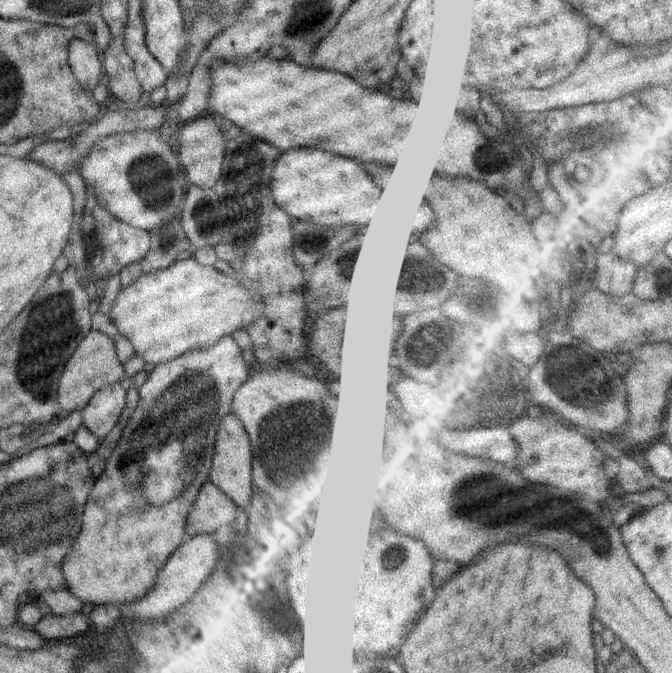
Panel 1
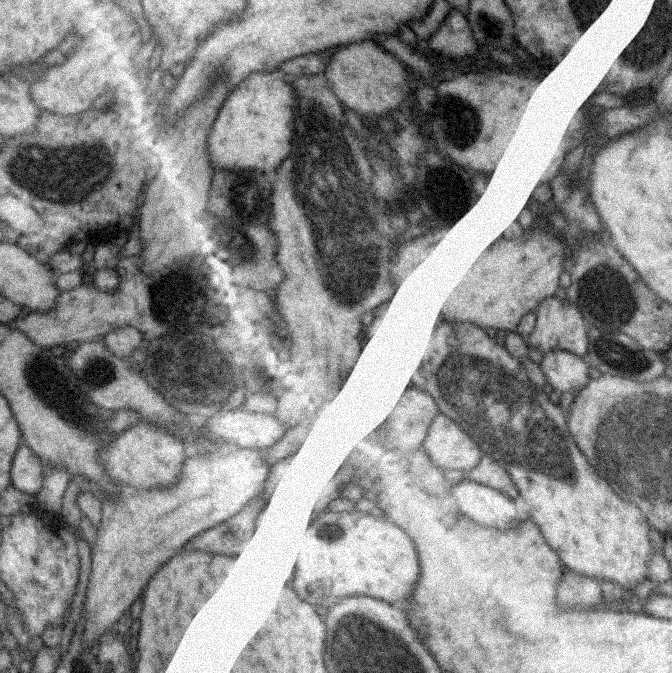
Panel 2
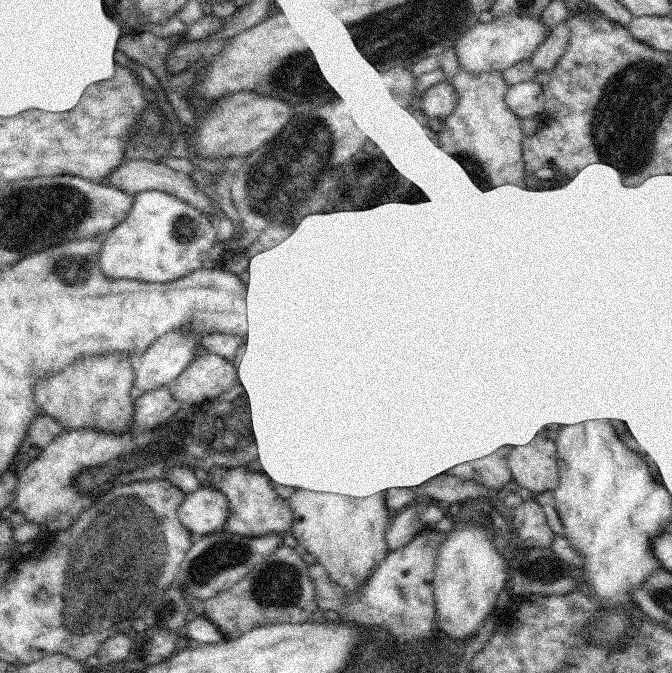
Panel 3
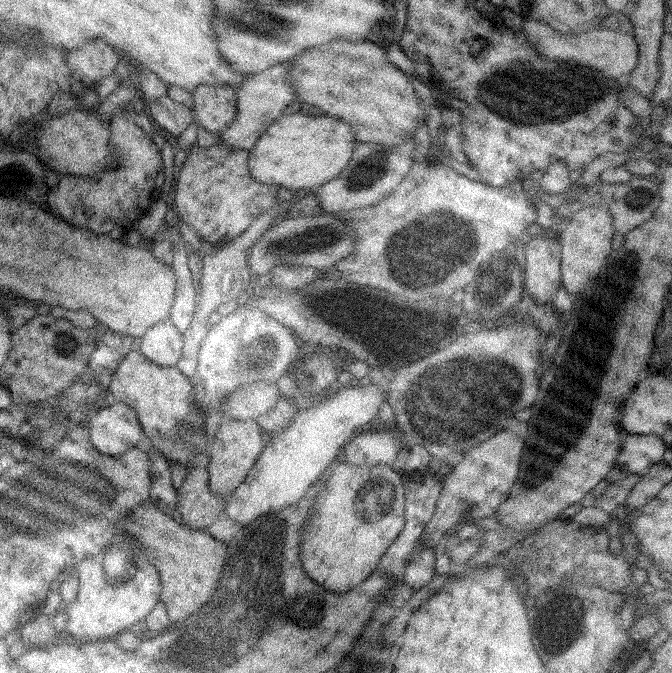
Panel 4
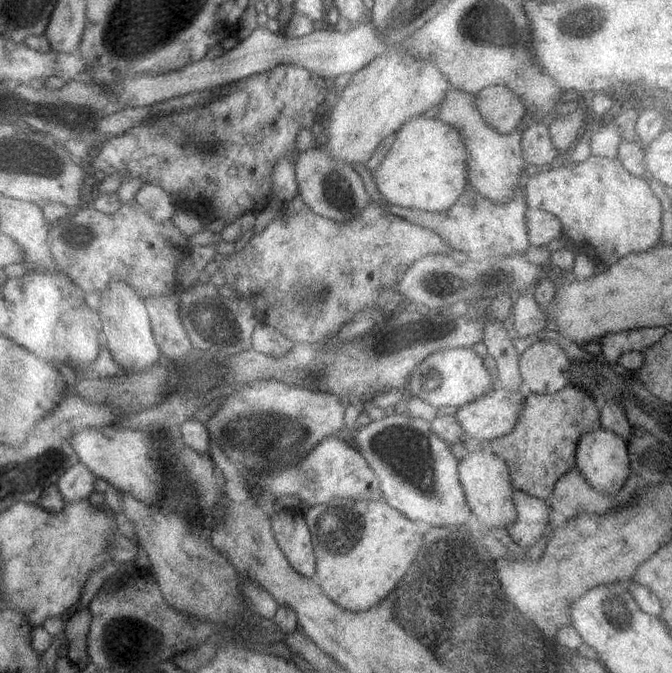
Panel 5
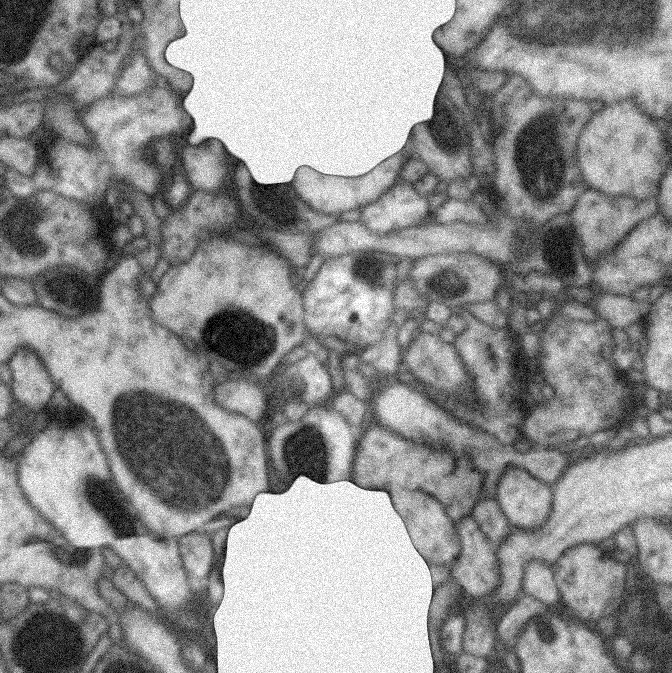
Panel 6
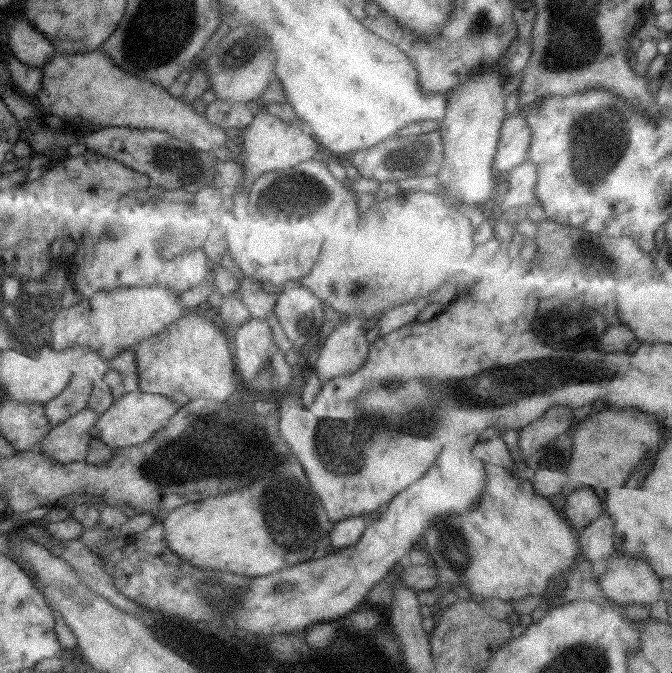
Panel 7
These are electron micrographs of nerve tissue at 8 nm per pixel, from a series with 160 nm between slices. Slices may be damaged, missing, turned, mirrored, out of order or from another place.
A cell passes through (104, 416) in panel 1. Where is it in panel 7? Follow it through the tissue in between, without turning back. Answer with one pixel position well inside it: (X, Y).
(25, 373)

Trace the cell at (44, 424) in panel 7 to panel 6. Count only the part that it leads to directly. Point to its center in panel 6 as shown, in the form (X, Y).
(538, 580)

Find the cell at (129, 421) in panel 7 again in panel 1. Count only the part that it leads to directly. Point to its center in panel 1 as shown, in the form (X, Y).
(231, 471)

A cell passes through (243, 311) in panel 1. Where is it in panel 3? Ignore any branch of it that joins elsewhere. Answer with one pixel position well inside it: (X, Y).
(338, 513)

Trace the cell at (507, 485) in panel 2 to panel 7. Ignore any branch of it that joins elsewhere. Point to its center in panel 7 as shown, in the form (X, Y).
(68, 443)

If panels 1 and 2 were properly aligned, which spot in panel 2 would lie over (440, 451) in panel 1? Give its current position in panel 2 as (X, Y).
(236, 440)

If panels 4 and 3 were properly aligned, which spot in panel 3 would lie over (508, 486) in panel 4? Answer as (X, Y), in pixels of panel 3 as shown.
(216, 110)

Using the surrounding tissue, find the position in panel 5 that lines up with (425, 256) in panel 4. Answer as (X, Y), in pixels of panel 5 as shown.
(303, 305)

